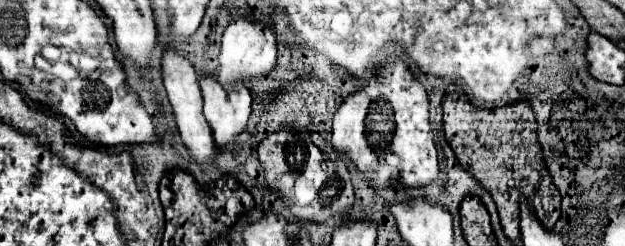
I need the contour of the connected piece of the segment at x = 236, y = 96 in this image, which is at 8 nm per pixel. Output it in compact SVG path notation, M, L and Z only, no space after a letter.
M202 77L200 89L204 95L204 117L212 127L216 145L222 149L236 141L246 131L250 119L252 97L242 85L236 85L232 93L224 91L214 77Z

